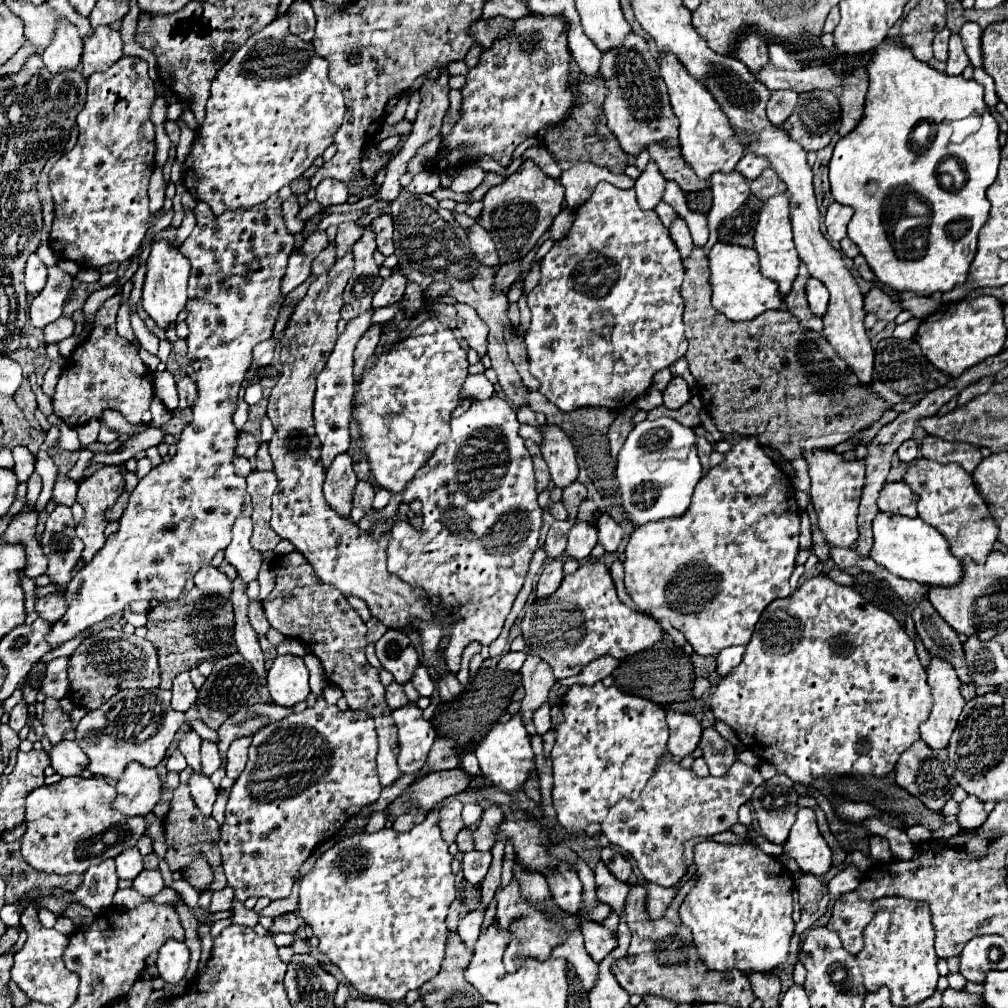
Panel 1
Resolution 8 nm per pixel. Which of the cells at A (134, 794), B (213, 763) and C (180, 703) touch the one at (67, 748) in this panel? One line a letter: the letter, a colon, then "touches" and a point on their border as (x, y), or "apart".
A: apart
B: apart
C: apart

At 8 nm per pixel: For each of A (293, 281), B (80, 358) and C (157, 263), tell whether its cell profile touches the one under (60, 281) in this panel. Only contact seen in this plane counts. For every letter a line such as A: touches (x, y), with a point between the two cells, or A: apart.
A: apart
B: apart
C: apart

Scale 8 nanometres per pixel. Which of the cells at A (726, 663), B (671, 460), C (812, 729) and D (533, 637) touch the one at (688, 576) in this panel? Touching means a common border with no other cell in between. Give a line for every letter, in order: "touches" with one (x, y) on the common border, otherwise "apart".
A: touches (729, 646)
B: touches (675, 515)
C: touches (762, 612)
D: touches (650, 615)

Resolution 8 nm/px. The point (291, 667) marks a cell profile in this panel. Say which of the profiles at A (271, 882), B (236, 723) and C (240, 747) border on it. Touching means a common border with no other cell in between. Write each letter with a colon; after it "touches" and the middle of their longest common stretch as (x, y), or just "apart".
A: touches (308, 673)
B: touches (281, 706)
C: apart

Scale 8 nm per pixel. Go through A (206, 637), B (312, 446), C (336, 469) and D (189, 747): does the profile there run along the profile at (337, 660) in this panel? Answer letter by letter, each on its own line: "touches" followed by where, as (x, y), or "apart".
A: apart
B: touches (317, 575)
C: apart
D: apart

